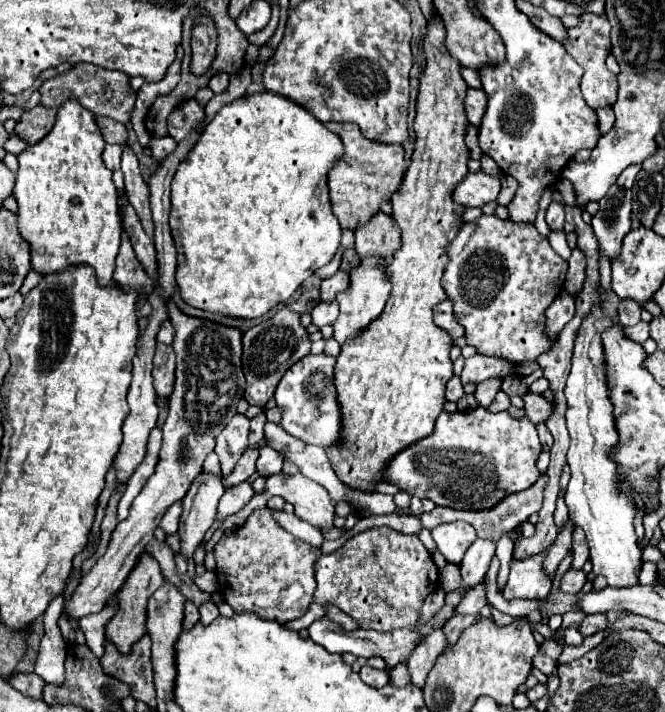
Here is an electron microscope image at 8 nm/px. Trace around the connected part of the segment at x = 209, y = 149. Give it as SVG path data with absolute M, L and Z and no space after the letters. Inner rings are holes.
M267 90L255 92L249 96L241 96L233 100L231 104L223 106L215 118L205 126L201 132L197 144L187 154L187 160L179 164L173 182L171 182L171 214L169 214L169 226L171 234L179 252L179 264L177 264L177 284L181 290L181 298L195 306L209 310L213 314L229 314L237 318L259 318L265 312L269 312L275 304L285 302L301 284L307 280L315 270L329 264L339 248L341 242L341 226L339 220L331 212L329 202L329 188L327 188L327 172L343 158L343 142L339 136L325 128L321 120L317 120L307 108L303 108L299 102L289 100L279 94L271 94Z

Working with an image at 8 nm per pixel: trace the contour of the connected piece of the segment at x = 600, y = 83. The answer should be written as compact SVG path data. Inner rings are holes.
M583 14L581 24L575 28L569 28L569 40L563 44L565 50L575 58L577 64L583 66L585 74L581 80L581 92L585 102L591 108L603 108L603 106L613 106L617 100L617 76L607 70L605 58L611 52L611 42L609 42L609 20L607 16L595 16L595 14Z

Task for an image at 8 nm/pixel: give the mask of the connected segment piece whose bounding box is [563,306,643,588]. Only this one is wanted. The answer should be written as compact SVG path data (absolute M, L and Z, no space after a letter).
M601 306L583 320L573 352L573 364L565 386L567 398L567 428L571 434L571 446L567 452L567 464L571 468L569 488L565 492L565 504L569 518L575 526L583 528L591 552L595 576L605 576L609 586L627 588L639 584L641 574L641 548L633 528L635 510L627 500L627 494L619 494L617 488L617 464L611 458L611 448L617 444L617 430L613 424L613 404L605 384L603 344L601 332L607 330L613 320L605 318Z

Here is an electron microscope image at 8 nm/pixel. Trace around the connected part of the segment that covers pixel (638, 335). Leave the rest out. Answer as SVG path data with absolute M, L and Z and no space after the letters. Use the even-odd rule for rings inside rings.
M639 322L639 324L635 324L635 326L631 326L631 328L627 328L625 330L627 332L627 336L631 338L631 340L637 340L637 342L645 342L647 338L649 338L649 322Z

